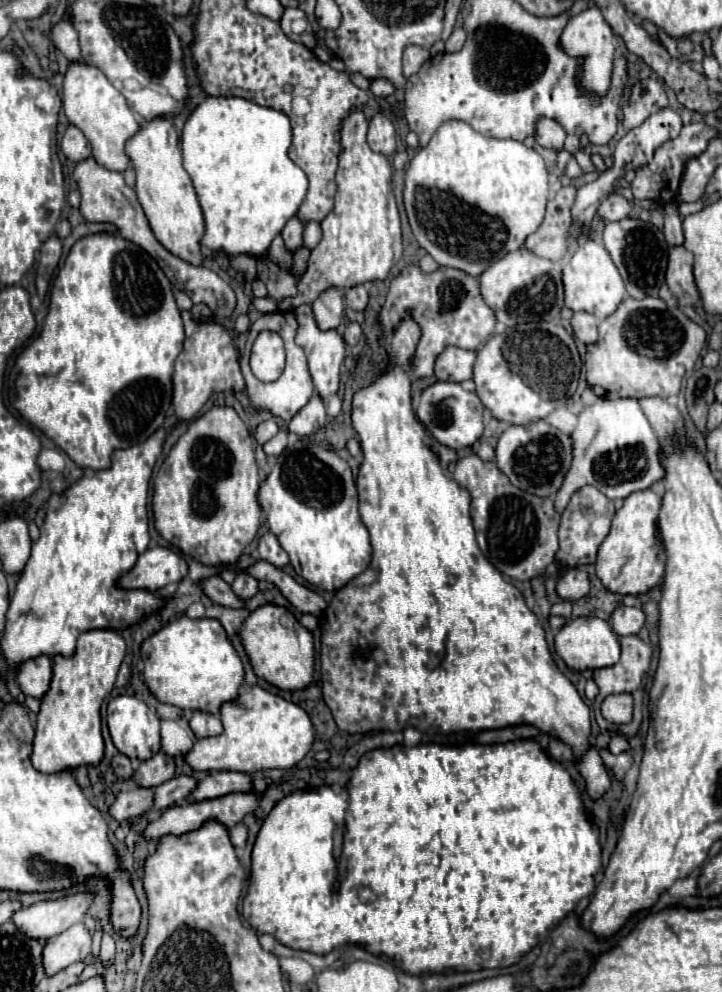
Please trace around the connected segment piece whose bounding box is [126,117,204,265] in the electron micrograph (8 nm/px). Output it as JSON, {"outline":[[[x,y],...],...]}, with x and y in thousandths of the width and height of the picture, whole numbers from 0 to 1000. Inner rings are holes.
{"outline":[[[224,118],[205,122],[202,128],[175,144],[175,156],[183,160],[183,168],[188,170],[188,197],[216,241],[258,265],[280,267],[283,257],[277,241],[283,237],[283,219],[266,180],[252,168],[252,152],[238,122]]]}

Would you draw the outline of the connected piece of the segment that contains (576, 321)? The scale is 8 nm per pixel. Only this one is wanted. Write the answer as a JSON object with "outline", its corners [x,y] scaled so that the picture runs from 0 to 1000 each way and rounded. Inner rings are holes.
{"outline":[[[801,314],[792,320],[792,332],[795,332],[798,342],[803,342],[809,348],[817,348],[828,340],[828,322],[817,316]]]}

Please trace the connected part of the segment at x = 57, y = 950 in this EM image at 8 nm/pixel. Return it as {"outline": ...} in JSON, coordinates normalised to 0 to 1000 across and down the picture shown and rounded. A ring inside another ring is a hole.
{"outline":[[[102,930],[80,945],[64,949],[58,959],[58,973],[64,983],[78,983],[94,973],[122,967],[125,953],[127,953],[127,943],[116,934],[116,930]]]}

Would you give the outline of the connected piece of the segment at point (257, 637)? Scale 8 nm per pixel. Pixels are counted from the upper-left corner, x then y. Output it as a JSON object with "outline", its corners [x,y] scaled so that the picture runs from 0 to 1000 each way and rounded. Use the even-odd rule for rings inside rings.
{"outline":[[[368,608],[346,618],[338,626],[335,648],[352,672],[352,678],[385,695],[421,695],[432,686],[435,676],[435,644],[432,638],[396,612]]]}

